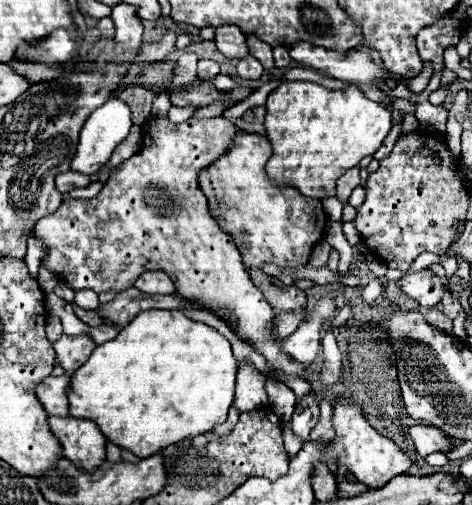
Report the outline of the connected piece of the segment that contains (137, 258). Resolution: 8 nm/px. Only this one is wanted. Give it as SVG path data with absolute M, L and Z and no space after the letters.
M151 117L143 127L141 149L127 161L123 161L103 185L99 195L91 201L71 199L63 201L59 211L39 219L35 223L35 235L45 241L47 257L43 263L57 273L73 291L79 289L93 289L95 293L103 291L125 291L133 285L133 281L145 271L165 271L177 287L177 293L189 301L201 303L205 307L219 307L227 309L237 317L237 333L243 339L249 339L253 349L265 355L265 359L281 373L287 375L301 375L307 379L311 371L309 365L295 363L281 351L281 341L273 339L273 317L275 311L263 299L251 279L247 277L247 269L241 263L239 249L235 247L233 239L221 231L219 223L209 213L207 197L199 189L199 171L211 165L217 157L221 157L237 127L225 119L187 119L183 123L171 123L167 117Z

